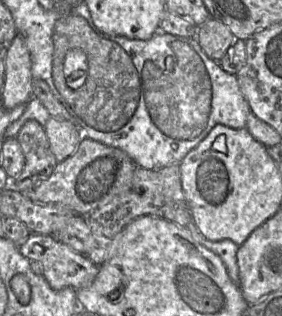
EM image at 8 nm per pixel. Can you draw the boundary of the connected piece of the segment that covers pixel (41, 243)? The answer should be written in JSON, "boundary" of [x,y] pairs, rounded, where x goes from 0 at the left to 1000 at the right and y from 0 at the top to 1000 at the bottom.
{"boundary":[[[106,741],[67,778],[67,794],[103,823],[131,823],[152,842],[152,873],[199,921],[234,908],[284,918],[316,908],[351,861],[351,842],[241,775],[177,744]]]}

